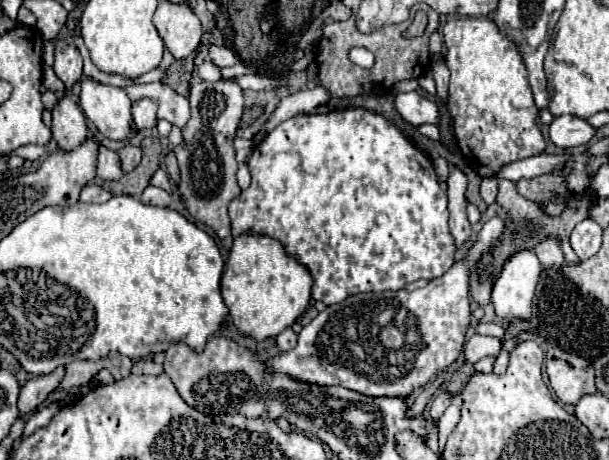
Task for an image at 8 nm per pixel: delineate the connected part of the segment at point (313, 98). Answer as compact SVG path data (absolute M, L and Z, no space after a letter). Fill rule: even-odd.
M314 87L314 89L302 89L294 95L288 95L280 101L280 105L276 107L276 111L268 117L268 121L262 125L262 133L268 133L272 129L276 129L282 121L302 115L302 113L310 113L312 109L326 105L332 99L332 93L326 91L324 87Z

